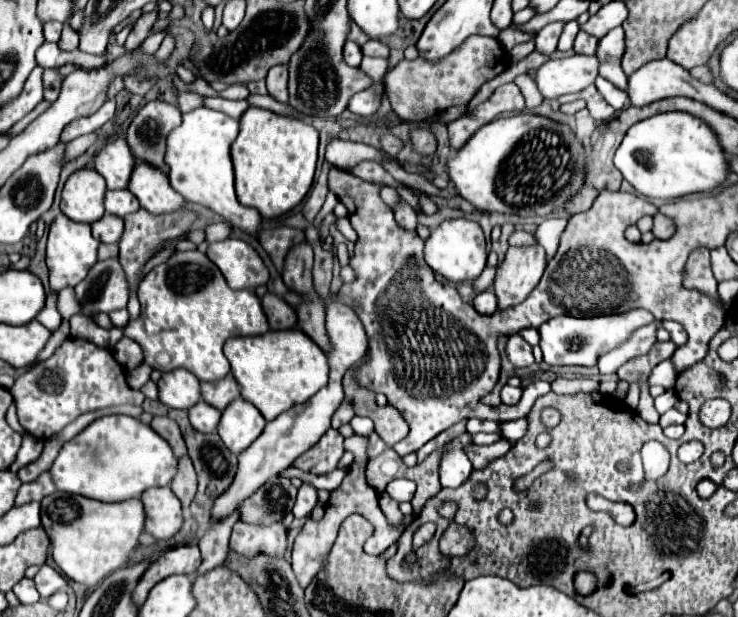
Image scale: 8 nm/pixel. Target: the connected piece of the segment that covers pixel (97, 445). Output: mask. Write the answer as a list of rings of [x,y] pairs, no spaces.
[[[102,416],[86,426],[78,436],[68,440],[56,456],[50,474],[56,490],[80,494],[100,502],[122,502],[140,498],[144,490],[154,486],[170,486],[178,472],[176,456],[150,426],[132,416]]]

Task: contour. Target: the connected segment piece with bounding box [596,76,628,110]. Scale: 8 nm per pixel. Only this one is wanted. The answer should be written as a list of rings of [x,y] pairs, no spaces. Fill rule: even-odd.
[[[598,76],[598,80],[596,80],[596,88],[600,90],[600,94],[604,96],[604,100],[606,100],[610,106],[614,106],[616,110],[622,110],[622,108],[624,108],[626,100],[628,100],[628,94],[626,94],[624,90],[616,88],[614,84],[610,84],[608,80],[604,80],[604,78],[600,78],[600,76]]]

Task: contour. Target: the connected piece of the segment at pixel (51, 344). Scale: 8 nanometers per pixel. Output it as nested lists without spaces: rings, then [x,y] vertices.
[[[62,321],[60,328],[52,333],[49,338],[44,350],[38,355],[38,360],[36,362],[44,361],[51,357],[58,347],[60,347],[63,342],[70,337],[70,324],[69,321]]]

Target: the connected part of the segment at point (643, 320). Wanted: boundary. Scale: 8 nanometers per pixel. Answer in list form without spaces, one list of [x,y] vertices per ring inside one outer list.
[[[630,310],[624,314],[596,316],[596,318],[574,318],[568,314],[550,318],[538,328],[544,362],[550,366],[564,366],[564,364],[594,366],[602,354],[612,350],[616,344],[624,342],[636,328],[642,328],[650,322],[654,322],[654,316],[646,310]]]

